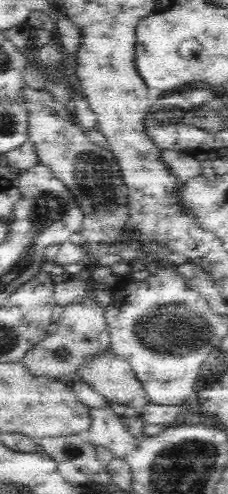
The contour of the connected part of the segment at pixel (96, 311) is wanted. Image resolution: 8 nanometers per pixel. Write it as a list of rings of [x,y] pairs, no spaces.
[[[88,296],[78,303],[66,305],[56,322],[56,331],[47,334],[23,358],[23,363],[32,374],[44,374],[52,378],[60,378],[70,384],[72,379],[78,379],[77,367],[86,359],[100,353],[101,349],[109,347],[110,328],[106,320],[106,308],[100,305],[96,296]]]

